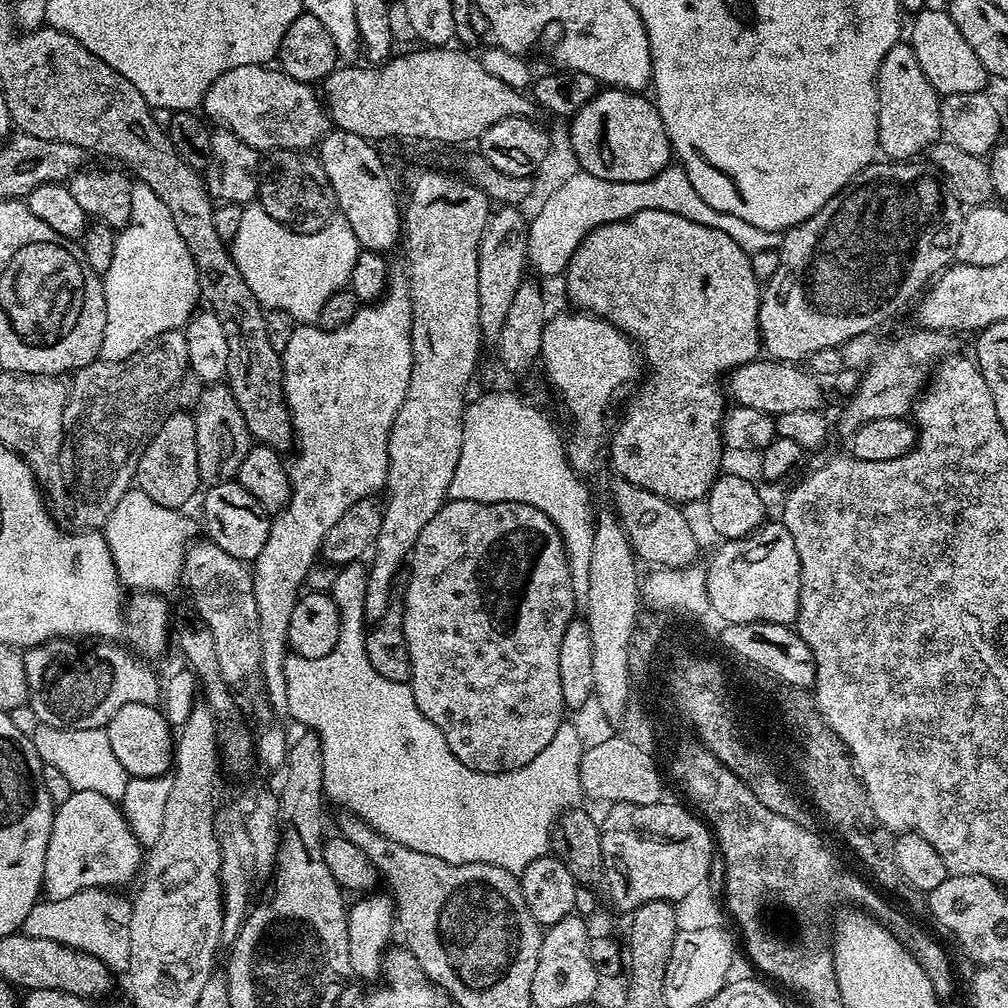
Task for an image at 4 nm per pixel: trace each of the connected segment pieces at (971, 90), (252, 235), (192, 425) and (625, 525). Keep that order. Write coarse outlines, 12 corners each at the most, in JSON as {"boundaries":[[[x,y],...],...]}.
{"boundaries":[[[947,11],[915,13],[910,43],[941,97],[975,96],[989,74]],[[253,202],[230,241],[261,308],[319,321],[362,249],[343,218],[301,234]],[[173,410],[148,441],[135,487],[183,509],[201,491],[196,417]],[[616,478],[615,515],[649,566],[684,568],[696,532],[681,509]]]}

